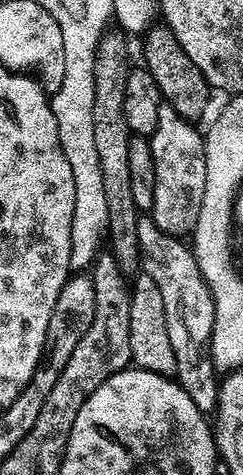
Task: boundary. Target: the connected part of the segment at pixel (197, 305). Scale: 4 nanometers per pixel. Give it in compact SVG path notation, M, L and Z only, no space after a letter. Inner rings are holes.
M149 216L139 217L136 236L140 236L141 273L156 280L164 299L168 336L172 339L172 348L176 352L176 381L184 388L184 392L188 392L188 396L192 396L192 404L196 404L196 408L204 412L213 411L218 405L220 385L207 350L214 323L214 301L208 284L196 264L194 251L187 243L185 246L182 238L156 228L153 218Z

